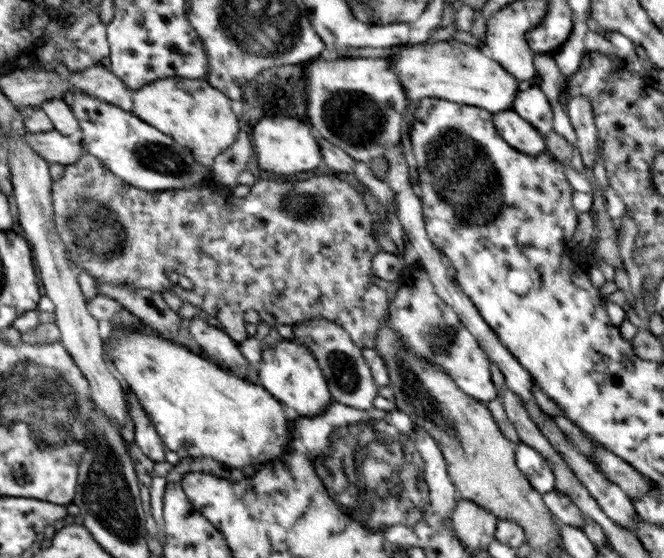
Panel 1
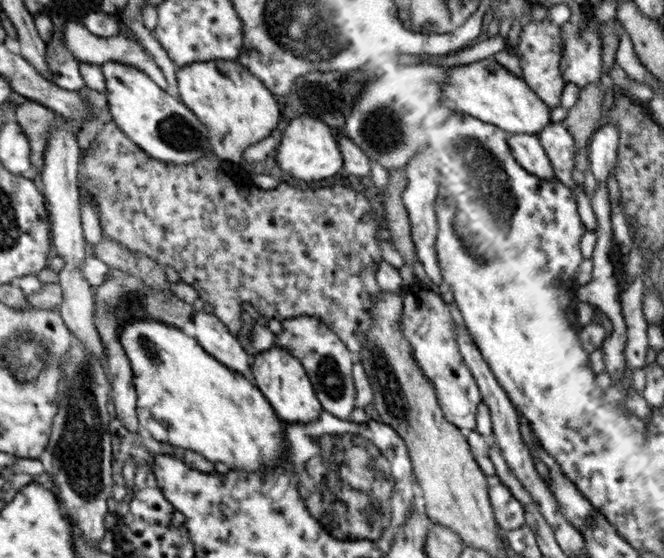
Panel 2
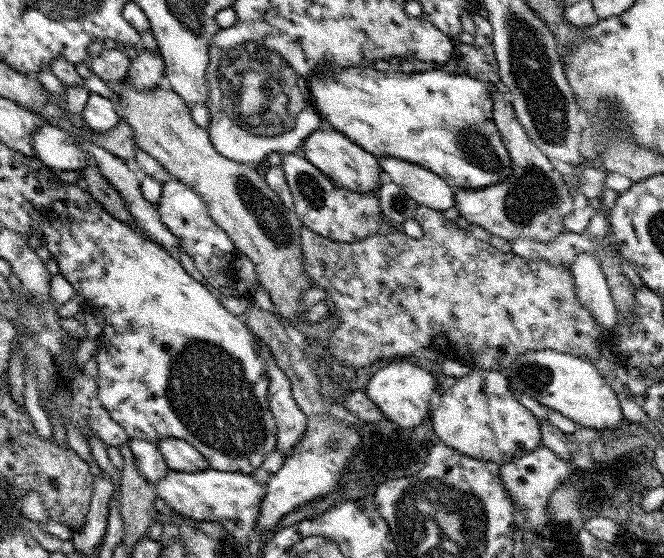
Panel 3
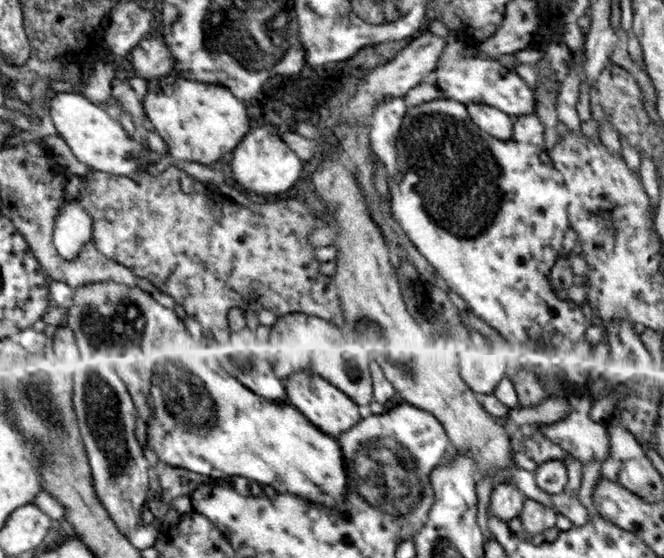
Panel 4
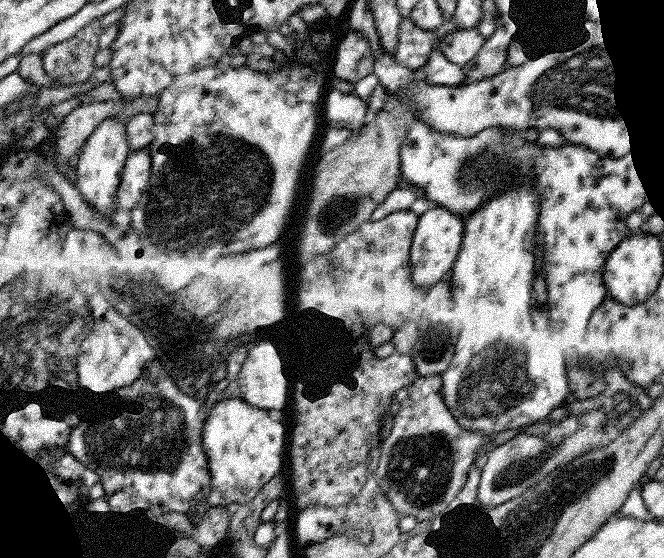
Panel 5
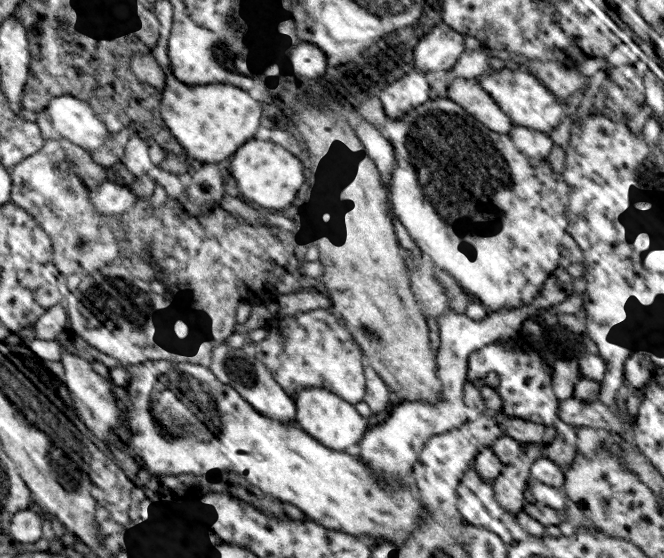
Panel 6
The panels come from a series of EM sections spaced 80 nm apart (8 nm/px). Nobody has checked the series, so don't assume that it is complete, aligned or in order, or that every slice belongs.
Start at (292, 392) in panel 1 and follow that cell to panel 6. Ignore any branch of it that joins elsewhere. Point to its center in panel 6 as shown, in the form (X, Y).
(323, 415)

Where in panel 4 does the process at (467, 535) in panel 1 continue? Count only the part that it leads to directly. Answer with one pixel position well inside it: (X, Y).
(507, 500)

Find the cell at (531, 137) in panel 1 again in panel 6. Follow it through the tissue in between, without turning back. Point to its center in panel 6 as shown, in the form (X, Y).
(467, 93)

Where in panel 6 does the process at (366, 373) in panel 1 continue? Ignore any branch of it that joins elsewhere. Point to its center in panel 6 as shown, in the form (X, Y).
(314, 349)

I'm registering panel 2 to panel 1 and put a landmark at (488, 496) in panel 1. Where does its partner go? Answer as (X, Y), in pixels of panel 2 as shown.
(454, 525)

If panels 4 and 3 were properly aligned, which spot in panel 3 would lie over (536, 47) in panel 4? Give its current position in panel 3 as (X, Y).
(153, 537)

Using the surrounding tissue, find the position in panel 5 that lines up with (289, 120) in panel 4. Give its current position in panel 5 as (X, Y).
(214, 364)

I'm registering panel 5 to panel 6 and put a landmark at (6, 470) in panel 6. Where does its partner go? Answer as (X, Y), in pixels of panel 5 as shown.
(611, 531)

